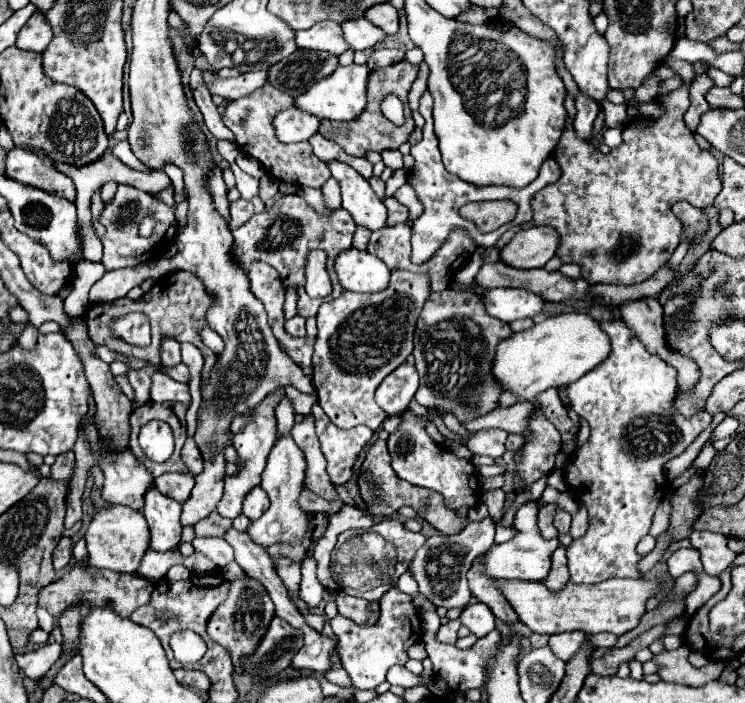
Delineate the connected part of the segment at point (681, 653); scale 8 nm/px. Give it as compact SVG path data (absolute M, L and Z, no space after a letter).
M682 645L674 651L662 651L654 655L654 661L658 663L658 675L662 677L662 681L680 683L688 687L702 687L720 677L720 673L724 671L722 663L710 661L706 667L696 669L688 663L690 651L692 649L688 649L688 645Z

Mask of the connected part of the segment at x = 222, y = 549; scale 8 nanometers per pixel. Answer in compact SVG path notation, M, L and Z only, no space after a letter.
M198 537L192 541L194 551L204 553L210 561L214 561L218 567L228 565L230 561L234 561L234 549L224 541L224 539L214 539L214 537Z

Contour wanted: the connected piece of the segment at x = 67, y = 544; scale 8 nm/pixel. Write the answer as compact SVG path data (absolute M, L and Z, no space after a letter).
M62 537L58 547L54 549L52 557L54 557L54 569L56 571L64 569L70 563L70 559L72 559L72 539L70 537Z

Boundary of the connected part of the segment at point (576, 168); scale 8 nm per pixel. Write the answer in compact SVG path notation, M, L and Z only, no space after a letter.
M682 85L680 89L676 91L670 91L668 95L664 95L660 99L660 105L664 107L664 113L662 117L658 119L648 119L648 117L634 117L622 131L622 143L620 147L614 147L610 153L602 155L598 153L598 149L592 149L592 145L588 141L580 141L576 139L572 127L566 129L560 137L560 143L558 143L558 153L556 153L556 161L562 169L562 175L556 183L544 187L540 191L540 195L536 195L532 199L532 209L534 209L534 225L552 225L556 227L556 231L560 233L560 247L558 247L558 257L564 261L564 263L576 263L582 267L582 279L590 281L590 283L614 283L614 285L634 285L634 283L642 283L646 281L648 277L654 275L656 269L660 269L670 257L672 253L676 251L678 243L680 243L680 237L682 237L682 223L676 219L676 215L670 211L670 207L678 201L688 201L690 205L698 207L698 209L704 209L708 205L714 203L714 199L718 197L722 185L720 185L720 175L718 175L718 161L714 159L714 155L710 151L702 151L696 141L694 141L694 133L688 131L688 127L684 125L684 113L690 105L690 99L688 99L688 87Z

